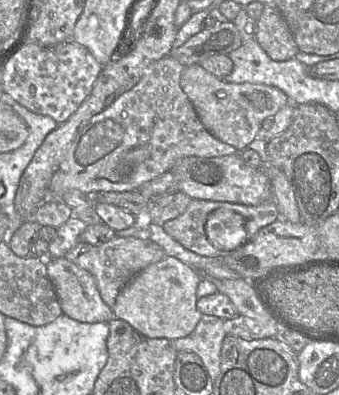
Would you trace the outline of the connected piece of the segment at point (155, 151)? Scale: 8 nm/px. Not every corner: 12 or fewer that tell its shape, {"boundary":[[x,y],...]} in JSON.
{"boundary":[[169,55],[92,117],[44,201],[138,190],[238,152],[202,124]]}

